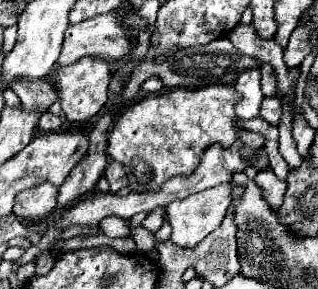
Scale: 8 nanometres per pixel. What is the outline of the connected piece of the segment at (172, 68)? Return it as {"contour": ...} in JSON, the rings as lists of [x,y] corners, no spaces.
{"contour":[[[227,37],[215,39],[207,45],[199,45],[199,47],[187,47],[187,49],[179,49],[173,57],[169,57],[165,63],[157,65],[153,61],[143,61],[139,63],[127,77],[125,77],[125,89],[121,95],[115,97],[115,107],[123,105],[127,101],[131,101],[141,83],[153,75],[159,75],[165,83],[167,89],[175,89],[175,87],[183,87],[183,89],[199,89],[205,85],[215,85],[215,83],[223,83],[223,85],[233,85],[235,79],[239,77],[239,71],[245,71],[247,67],[259,67],[259,63],[253,57],[247,55],[239,55],[239,51],[233,47],[233,43]]]}

